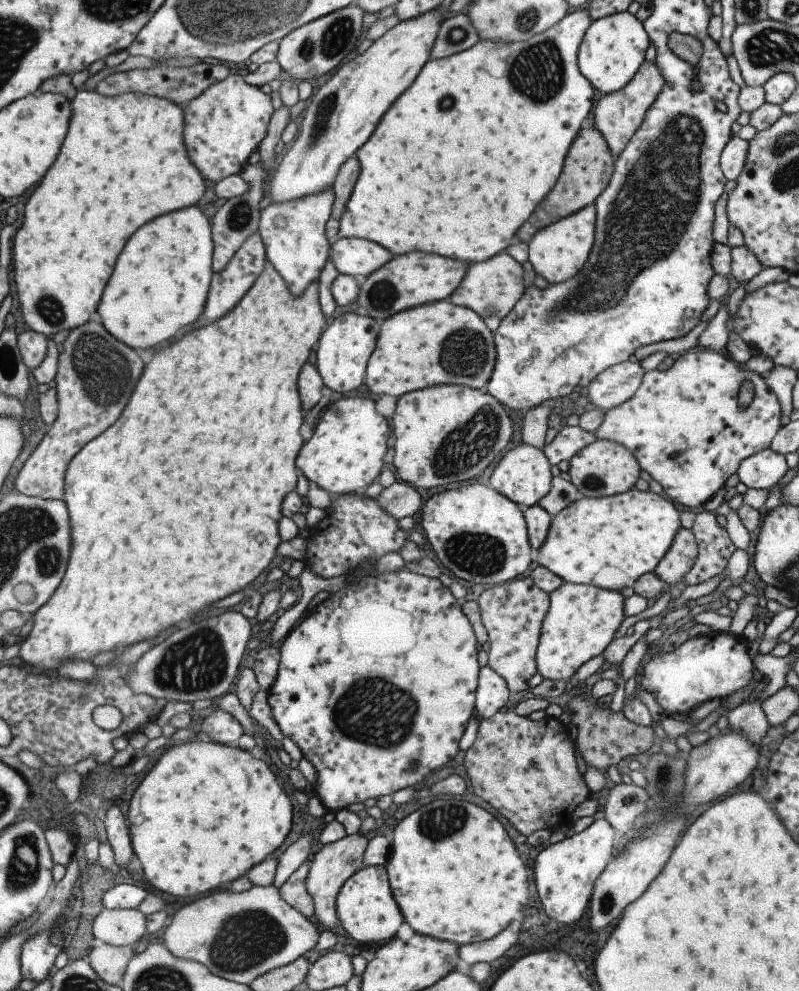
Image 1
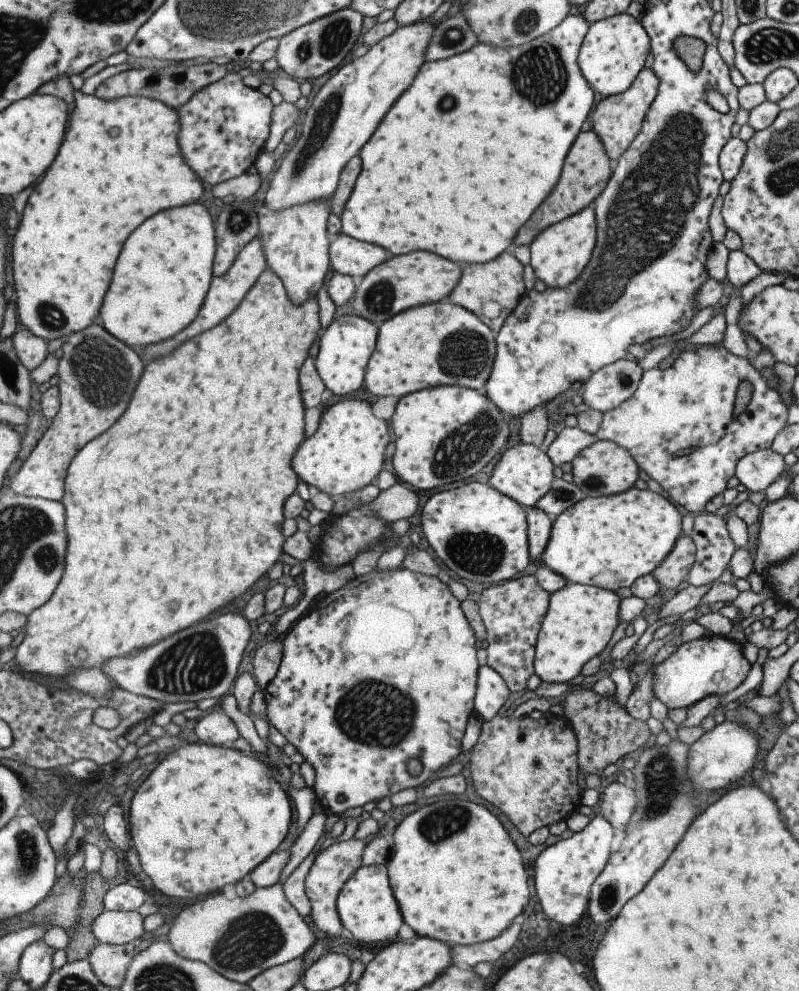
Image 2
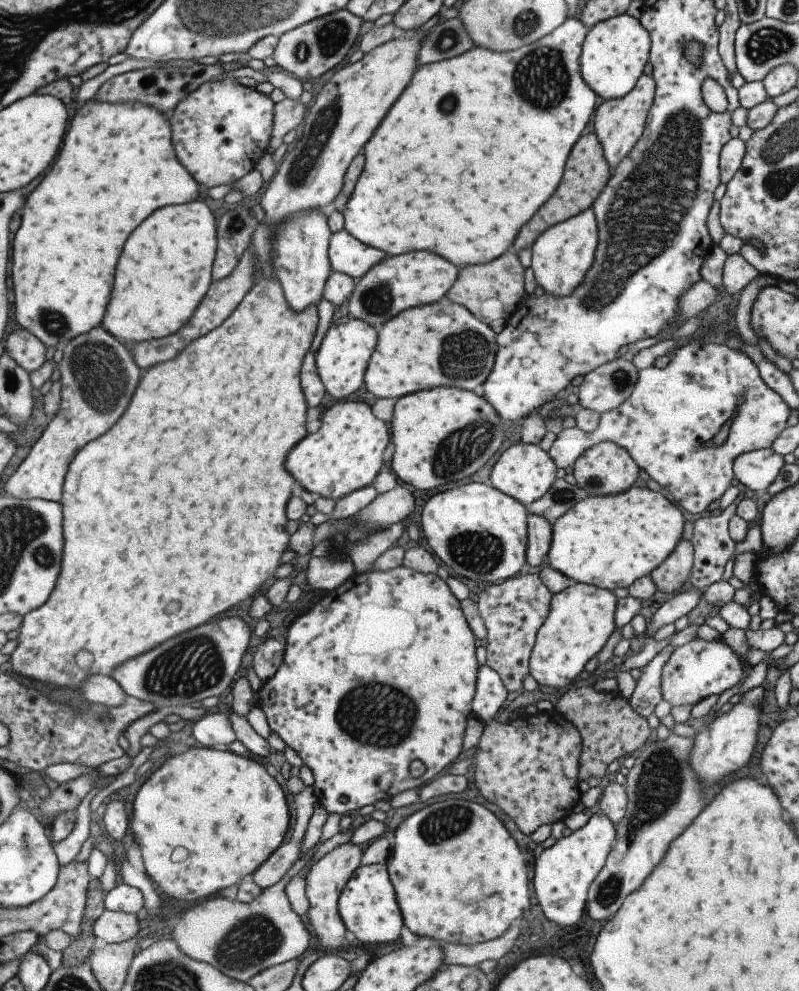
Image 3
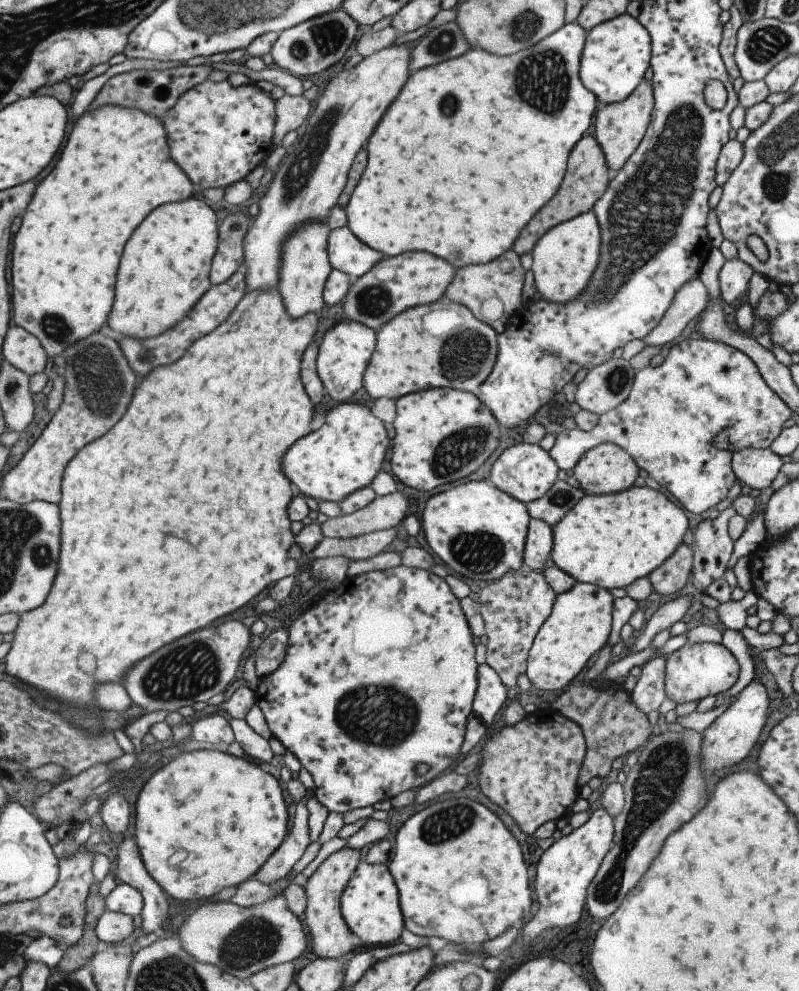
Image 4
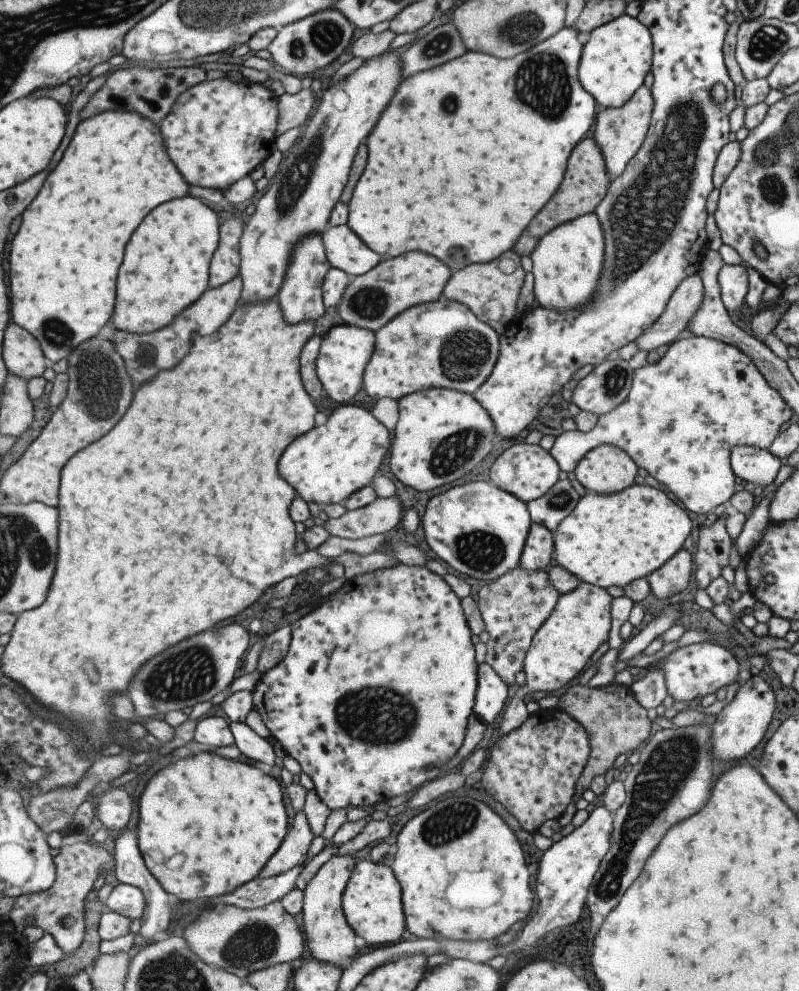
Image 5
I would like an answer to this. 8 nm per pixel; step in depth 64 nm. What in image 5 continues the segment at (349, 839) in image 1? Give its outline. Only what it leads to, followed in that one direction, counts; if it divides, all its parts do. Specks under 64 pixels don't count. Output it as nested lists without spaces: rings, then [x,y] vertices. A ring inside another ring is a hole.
[[[333,855],[315,872],[302,891],[301,928],[305,934],[305,946],[313,960],[333,964],[337,968],[346,967],[358,954],[360,943],[343,918],[341,896],[355,866],[352,856]]]

